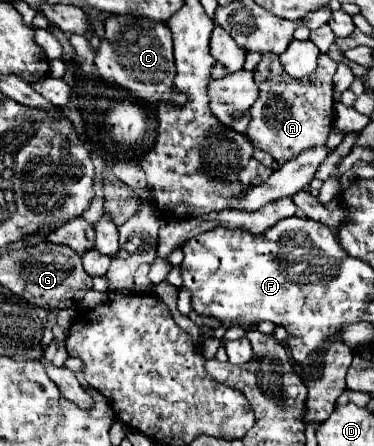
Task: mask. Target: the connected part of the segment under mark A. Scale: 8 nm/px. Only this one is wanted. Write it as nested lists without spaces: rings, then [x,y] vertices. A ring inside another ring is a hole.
[[[264,53],[254,69],[254,81],[260,89],[260,97],[250,109],[250,127],[246,137],[254,147],[270,153],[278,165],[290,161],[304,149],[324,145],[332,129],[334,117],[334,85],[332,77],[336,73],[336,61],[328,55],[318,57],[318,67],[310,77],[292,79],[282,69],[278,55]]]

